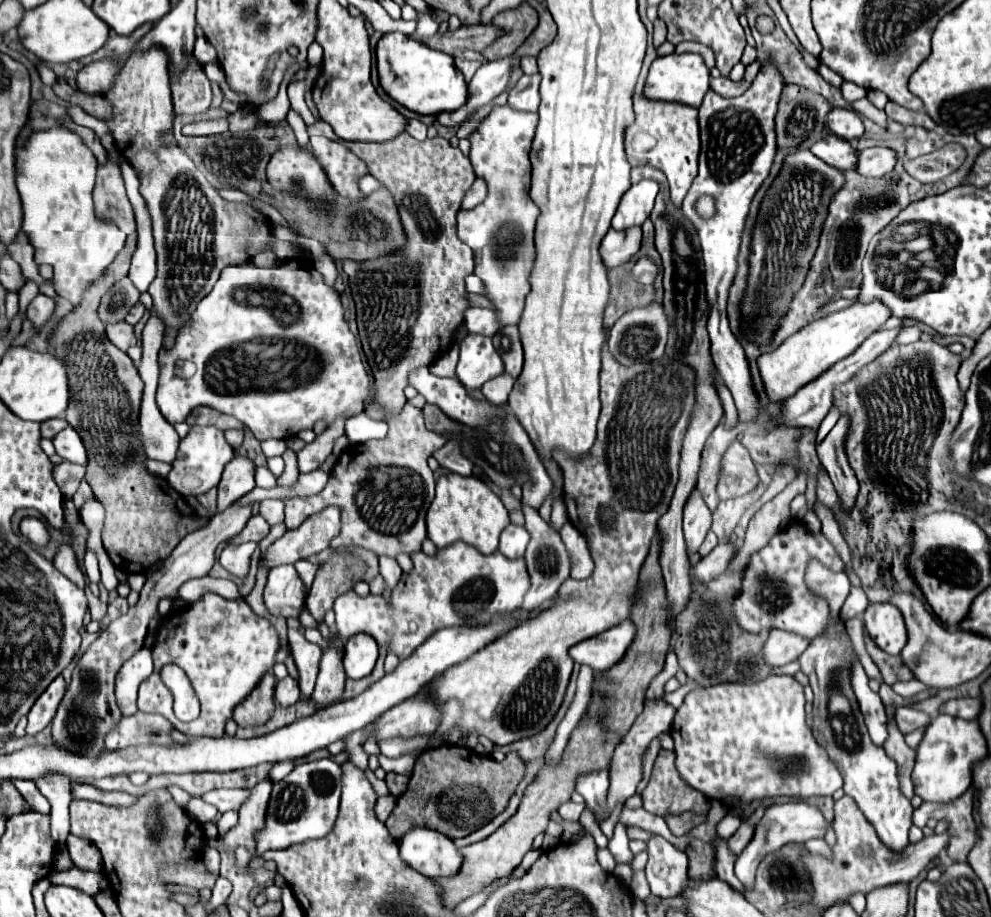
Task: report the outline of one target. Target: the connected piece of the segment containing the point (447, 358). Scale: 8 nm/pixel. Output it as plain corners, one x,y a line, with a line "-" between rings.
455,344
447,354
443,354
443,358
439,358
439,362
435,362
435,366
429,366
429,372
435,376
455,376
457,356
459,356
459,346

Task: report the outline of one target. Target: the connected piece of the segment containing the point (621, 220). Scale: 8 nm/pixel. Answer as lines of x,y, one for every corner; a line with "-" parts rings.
641,180
639,184
633,184
625,192
625,198
621,200
621,204
617,208
617,214
611,222
613,228
627,230
631,226
641,226
653,210
657,192
659,192
659,186
653,180

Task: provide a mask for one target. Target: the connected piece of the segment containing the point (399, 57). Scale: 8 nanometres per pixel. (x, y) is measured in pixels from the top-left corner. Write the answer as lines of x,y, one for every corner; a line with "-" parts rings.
391,32
383,34
377,44
377,70
379,70
379,84
381,88
401,106
409,108
417,114
439,114
451,112
467,102
467,82
457,70
453,58
445,52
431,50
425,44
413,40
411,36

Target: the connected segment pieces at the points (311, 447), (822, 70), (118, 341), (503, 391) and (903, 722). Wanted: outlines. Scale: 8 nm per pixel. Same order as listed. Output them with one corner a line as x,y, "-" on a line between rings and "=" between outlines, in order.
345,420
343,422
335,422
335,426
325,428
325,432
321,436
317,436
311,444
307,444
299,452
299,472
301,474
307,474
311,470
317,470
325,462
325,458
331,454
333,440
345,434
343,424
345,424
=
819,64
817,72
819,72
819,74
821,74
829,84
833,84
833,86
841,86
841,82
843,82
843,78
841,78
839,74
835,74
831,68
827,68
825,64
=
117,322
117,324
109,324
107,326
107,338
119,348
119,350
127,350
129,346
135,344
135,334
133,334
133,326
125,324
125,322
=
501,374
501,376
493,378
491,382
485,382
483,388
481,388
481,392
483,392
485,398
491,398
491,402
495,402
495,404
501,406
501,404
507,402
509,392
513,390
513,382
515,382
515,378
507,376
507,374
=
897,706
895,708
895,720
897,720
897,726
903,734
909,734
915,728
927,726
931,722
931,718
925,712
919,712
911,706

